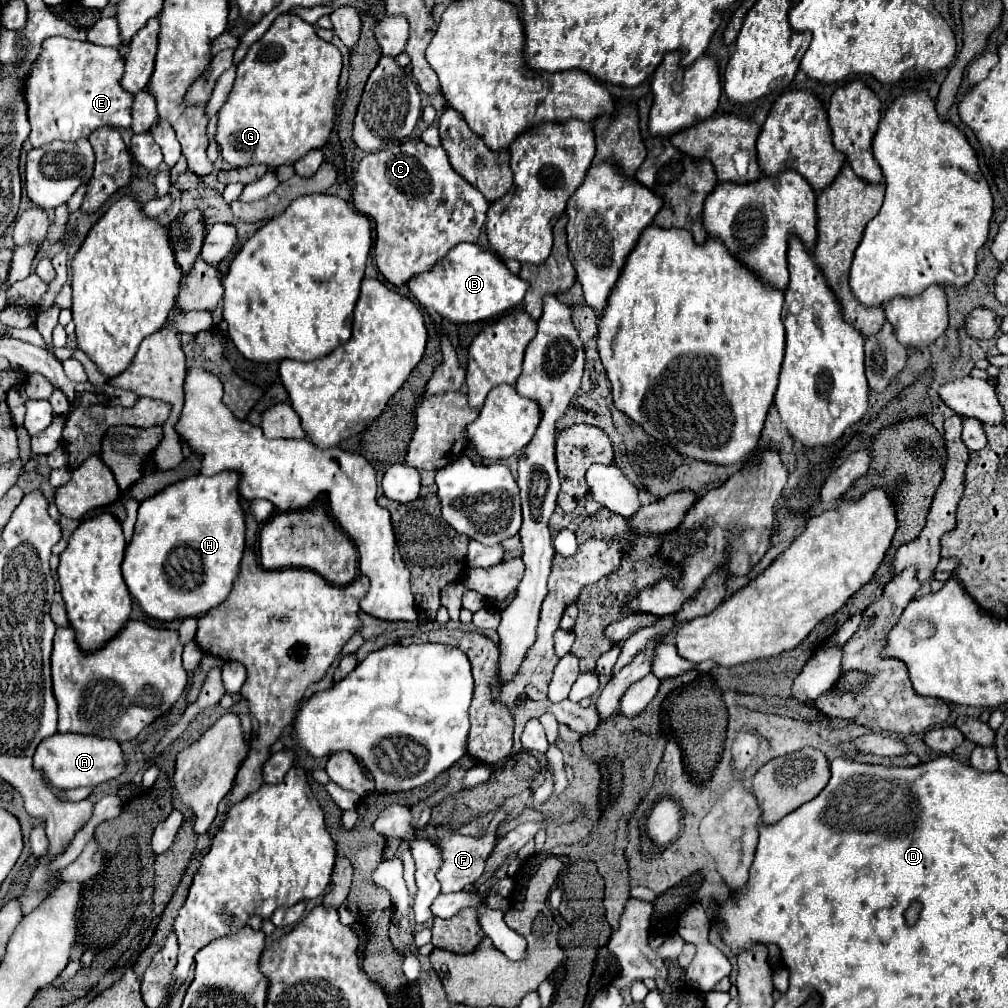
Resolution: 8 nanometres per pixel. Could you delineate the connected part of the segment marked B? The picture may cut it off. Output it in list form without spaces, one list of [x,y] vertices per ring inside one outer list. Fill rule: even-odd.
[[[458,244],[432,272],[422,272],[422,276],[408,280],[408,290],[420,306],[452,322],[480,322],[502,314],[524,300],[528,286],[530,284],[512,274],[500,258],[482,250],[478,244]]]

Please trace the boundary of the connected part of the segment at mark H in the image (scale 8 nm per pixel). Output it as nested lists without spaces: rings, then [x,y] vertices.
[[[236,472],[190,476],[140,504],[134,534],[122,560],[122,576],[130,594],[138,600],[148,616],[164,622],[184,620],[190,616],[200,618],[204,612],[220,604],[232,590],[232,582],[240,572],[246,538],[244,510],[238,502],[238,480],[240,476]]]

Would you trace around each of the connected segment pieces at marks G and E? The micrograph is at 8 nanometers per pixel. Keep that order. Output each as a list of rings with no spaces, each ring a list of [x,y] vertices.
[[[280,14],[268,32],[254,42],[246,56],[238,62],[236,82],[220,110],[216,142],[220,154],[230,166],[282,166],[296,164],[310,150],[318,150],[328,142],[334,128],[334,110],[338,102],[338,82],[342,70],[340,50],[316,36],[316,28],[294,14]]]
[[[48,38],[42,44],[42,54],[34,64],[32,76],[26,80],[26,104],[28,104],[28,120],[32,126],[30,144],[40,148],[52,140],[74,142],[80,136],[90,136],[100,126],[112,128],[130,128],[132,124],[132,100],[134,96],[128,94],[120,86],[120,78],[124,70],[124,56],[116,48],[104,48],[90,42],[68,40],[68,38]]]

